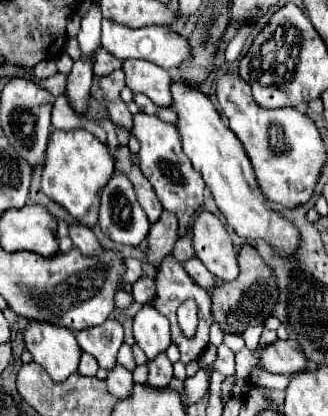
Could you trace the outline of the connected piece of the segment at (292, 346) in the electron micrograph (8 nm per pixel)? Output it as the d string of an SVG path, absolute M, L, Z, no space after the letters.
M277 339L271 345L259 345L255 353L257 353L259 367L269 373L293 375L295 371L307 369L307 359L303 355L303 349L293 339L287 341Z

